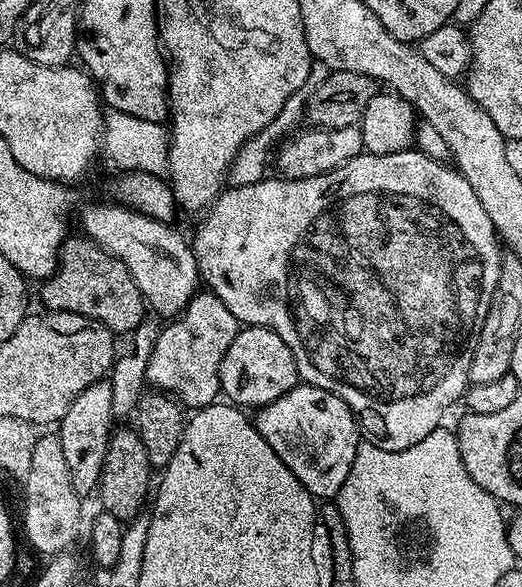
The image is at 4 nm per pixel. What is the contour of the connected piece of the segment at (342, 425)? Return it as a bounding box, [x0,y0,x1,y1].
[255,384,363,499]

